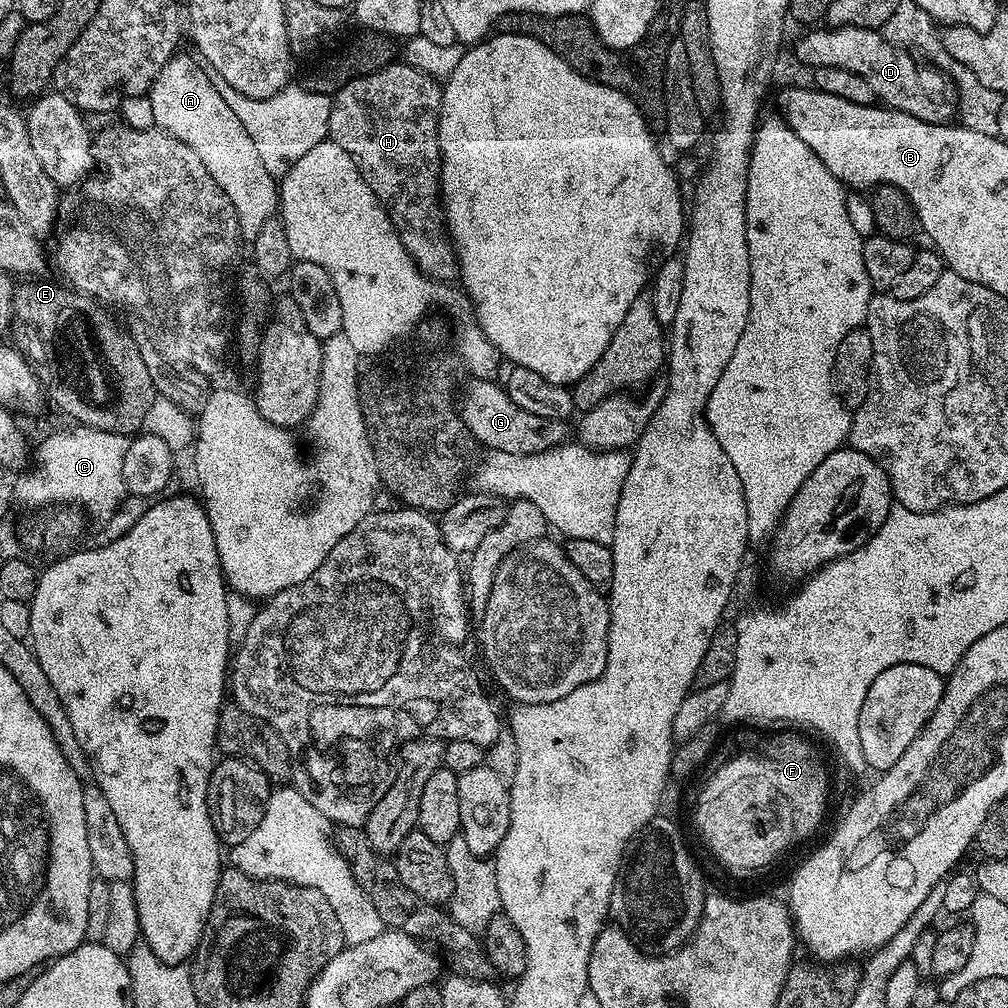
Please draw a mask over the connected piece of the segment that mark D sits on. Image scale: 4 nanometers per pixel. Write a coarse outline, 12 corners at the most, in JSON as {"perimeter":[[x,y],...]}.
{"perimeter":[[816,26],[798,63],[866,78],[881,105],[952,124],[951,76],[883,31]]}

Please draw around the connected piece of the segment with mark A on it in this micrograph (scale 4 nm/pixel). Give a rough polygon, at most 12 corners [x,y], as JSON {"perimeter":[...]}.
{"perimeter":[[195,55],[146,93],[245,229],[277,215],[277,181]]}

